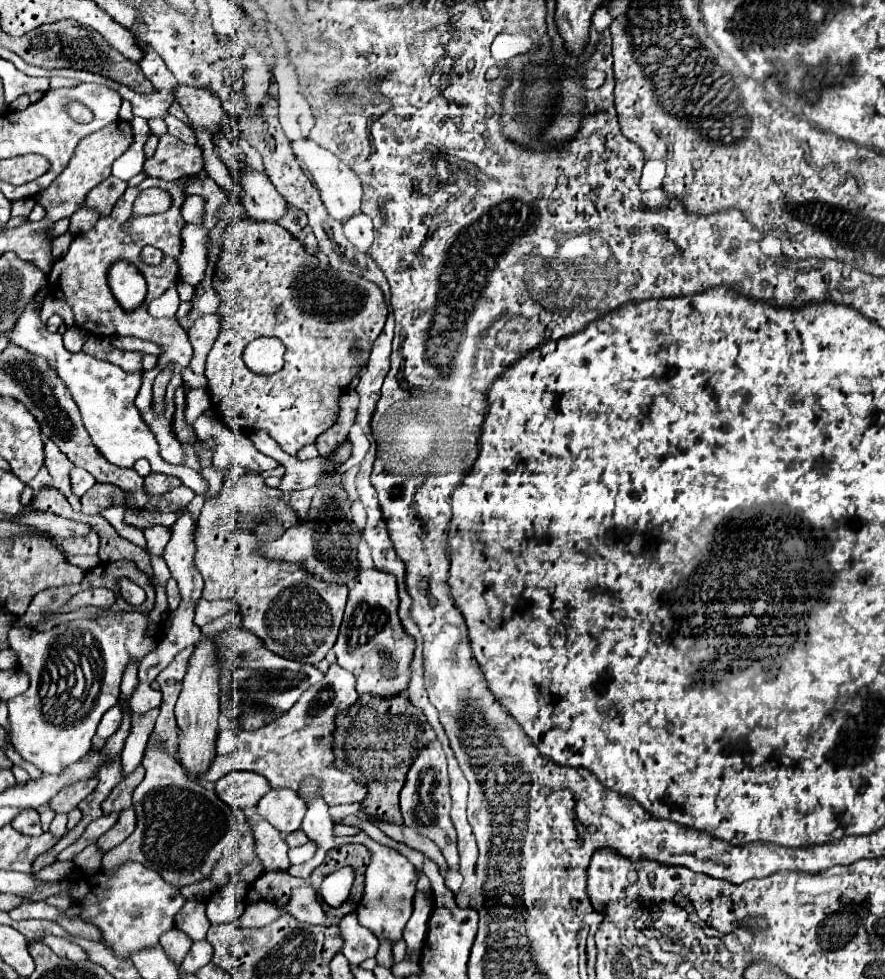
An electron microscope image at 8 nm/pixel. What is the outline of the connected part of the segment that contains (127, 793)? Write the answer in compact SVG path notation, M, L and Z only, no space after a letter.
M138 765L126 779L116 787L116 791L104 801L104 813L120 813L128 807L132 807L132 791L138 787L138 783L144 779L144 767Z

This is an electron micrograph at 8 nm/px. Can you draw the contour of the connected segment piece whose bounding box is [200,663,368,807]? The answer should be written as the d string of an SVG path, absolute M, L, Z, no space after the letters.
M336 663L330 665L328 673L324 675L324 679L316 685L312 685L310 689L304 691L304 695L294 703L294 707L290 711L286 711L284 715L280 715L278 719L274 719L270 725L262 727L262 729L256 729L256 731L246 731L242 729L238 733L238 747L234 753L230 755L224 755L224 757L216 757L208 769L208 773L200 779L200 783L216 783L220 777L224 777L226 773L232 773L232 771L252 771L252 773L260 773L262 777L268 779L268 783L274 787L274 789L292 789L294 793L298 793L300 797L304 797L300 793L300 785L306 777L316 777L320 781L320 795L322 799L332 807L332 805L342 805L342 803L360 803L368 789L364 785L358 785L350 773L346 771L340 771L336 767L336 757L334 757L334 729L336 729L336 717L340 711L352 707L358 699L356 695L356 689L354 689L356 681L354 681L354 675L344 671L342 667L336 667Z

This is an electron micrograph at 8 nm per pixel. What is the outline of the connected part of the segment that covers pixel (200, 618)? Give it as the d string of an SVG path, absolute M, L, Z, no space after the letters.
M200 599L200 603L196 605L196 625L202 627L230 611L234 611L238 605L234 601L204 601Z

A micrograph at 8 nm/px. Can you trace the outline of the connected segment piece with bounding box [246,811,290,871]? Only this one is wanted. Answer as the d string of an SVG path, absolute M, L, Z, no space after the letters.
M248 811L246 819L250 823L252 835L254 835L254 843L256 843L256 855L262 859L264 867L268 871L286 871L290 867L288 863L288 855L286 855L286 841L284 837L272 829L264 819L260 819L258 813Z

